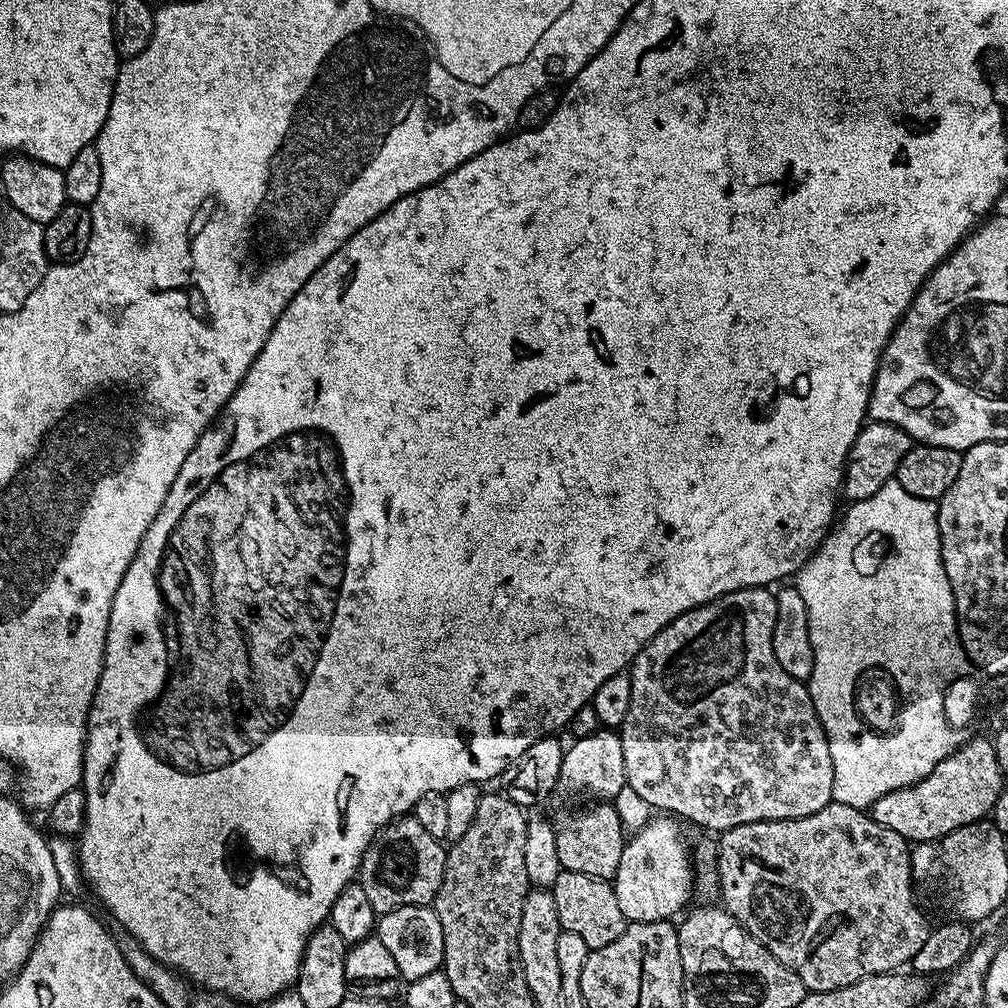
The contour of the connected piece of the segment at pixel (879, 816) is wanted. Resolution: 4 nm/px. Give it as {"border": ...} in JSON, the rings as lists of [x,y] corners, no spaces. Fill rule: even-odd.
{"border":[[[965,739],[954,754],[950,754],[926,778],[905,788],[894,790],[890,794],[882,794],[878,802],[874,802],[870,809],[872,819],[890,830],[898,830],[905,840],[909,842],[923,842],[926,840],[940,840],[946,834],[958,830],[967,824],[983,821],[996,807],[1000,792],[1006,787],[1006,777],[1002,770],[998,770],[998,757],[994,754],[991,739],[968,740]]]}

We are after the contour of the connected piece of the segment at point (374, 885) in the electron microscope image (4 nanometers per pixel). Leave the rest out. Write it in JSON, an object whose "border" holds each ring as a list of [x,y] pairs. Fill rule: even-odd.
{"border":[[[411,814],[401,816],[399,820],[394,820],[380,829],[370,842],[358,869],[358,883],[362,890],[366,890],[370,906],[374,906],[378,914],[398,910],[402,906],[428,906],[435,901],[438,886],[442,886],[447,857],[445,845],[436,840]]]}

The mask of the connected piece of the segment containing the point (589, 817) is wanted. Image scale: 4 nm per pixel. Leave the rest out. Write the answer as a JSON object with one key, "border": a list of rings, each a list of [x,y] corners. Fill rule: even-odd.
{"border":[[[596,802],[585,812],[576,812],[573,816],[565,818],[556,828],[556,841],[558,842],[558,862],[565,872],[590,874],[603,880],[612,880],[618,870],[618,862],[622,862],[622,850],[626,843],[626,830],[619,821],[618,812],[612,802]]]}

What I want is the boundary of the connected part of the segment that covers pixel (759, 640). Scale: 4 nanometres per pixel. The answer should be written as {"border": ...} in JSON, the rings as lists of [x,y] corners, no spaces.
{"border":[[[767,587],[728,592],[725,596],[700,604],[674,618],[662,631],[654,634],[647,646],[632,659],[630,710],[626,714],[626,722],[620,724],[618,731],[622,742],[622,759],[626,762],[627,785],[633,787],[635,793],[644,798],[652,810],[661,808],[661,813],[671,814],[681,821],[693,820],[701,830],[707,830],[712,824],[728,824],[733,828],[750,822],[797,820],[818,814],[818,810],[833,803],[834,762],[830,758],[828,739],[814,710],[807,683],[790,678],[790,674],[778,666],[778,658],[774,658],[772,635],[775,617],[776,597]]]}

